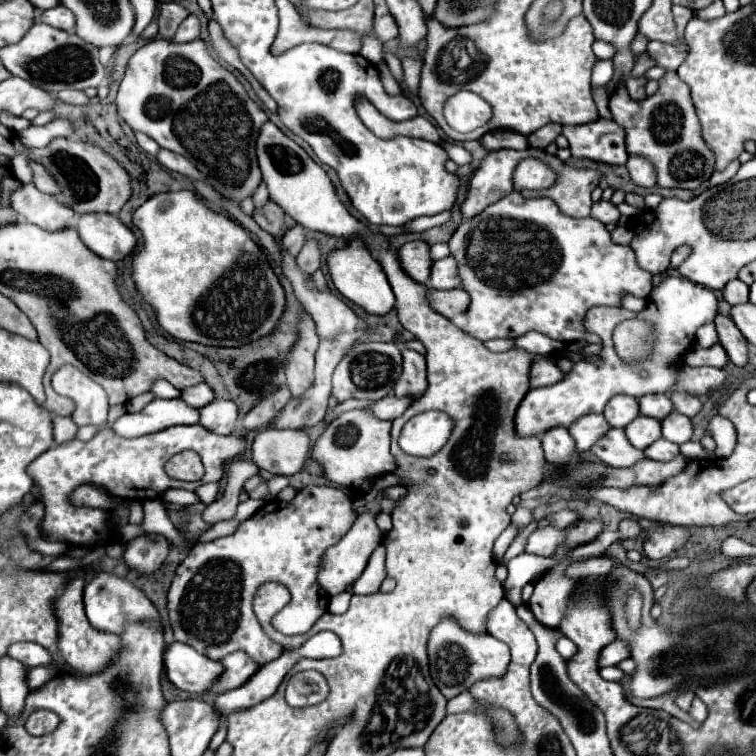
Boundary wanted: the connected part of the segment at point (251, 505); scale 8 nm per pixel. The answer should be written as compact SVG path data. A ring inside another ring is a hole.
M252 498L240 502L240 504L238 504L236 518L240 518L240 520L248 520L248 518L250 518L262 504L264 504L264 500L252 500Z

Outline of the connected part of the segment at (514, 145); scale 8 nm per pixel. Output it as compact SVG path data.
M494 130L490 134L484 134L480 138L482 146L488 150L500 150L500 148L512 148L512 150L526 150L526 136L512 132L512 130Z

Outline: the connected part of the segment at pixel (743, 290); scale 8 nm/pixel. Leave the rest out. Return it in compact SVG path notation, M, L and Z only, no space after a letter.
M730 280L726 286L724 286L724 290L722 290L722 294L724 294L724 300L728 302L728 304L744 304L744 302L748 302L748 286L742 282L742 280Z

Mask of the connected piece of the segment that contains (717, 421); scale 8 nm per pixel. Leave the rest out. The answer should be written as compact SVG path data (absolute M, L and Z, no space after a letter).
M714 416L708 430L712 432L712 438L716 440L716 458L726 458L732 454L736 446L736 430L732 422L724 416Z

